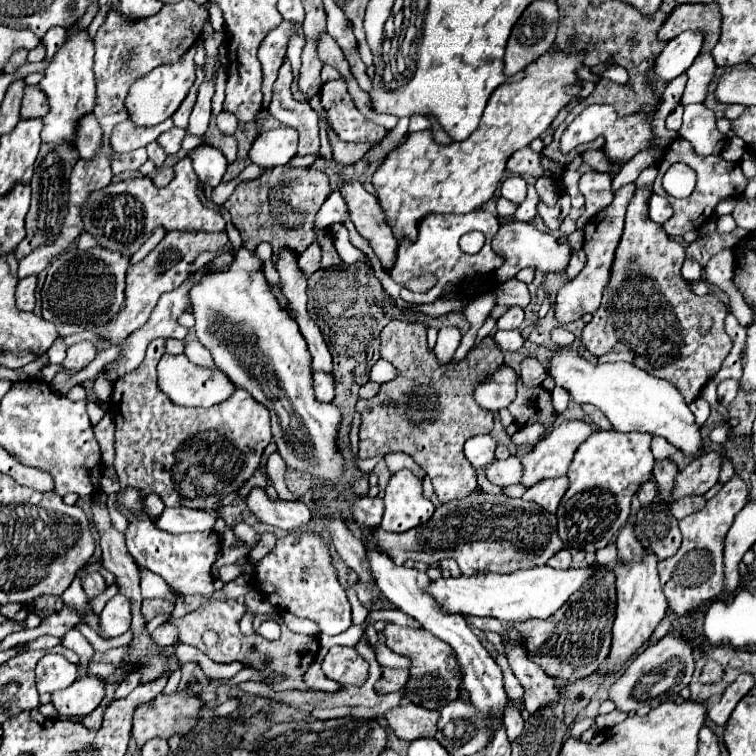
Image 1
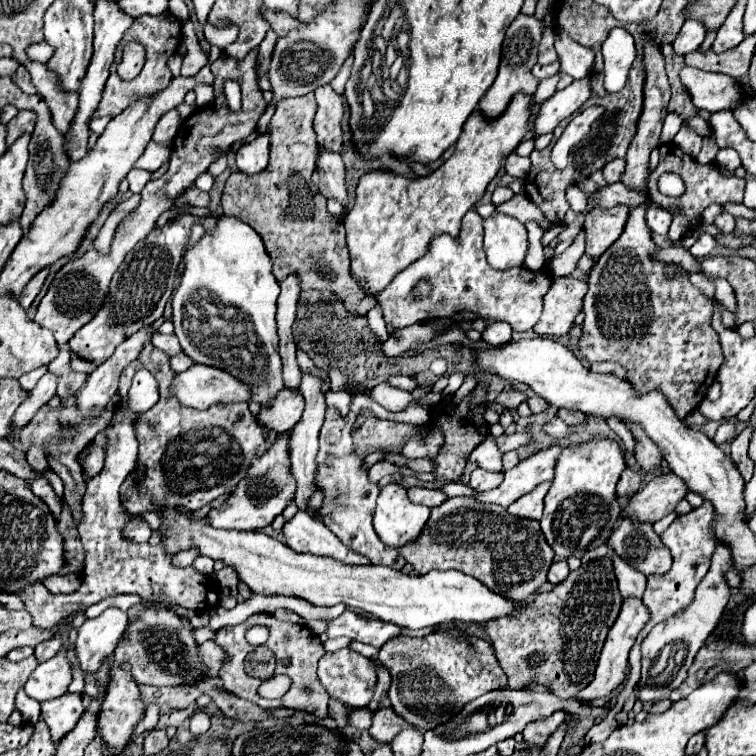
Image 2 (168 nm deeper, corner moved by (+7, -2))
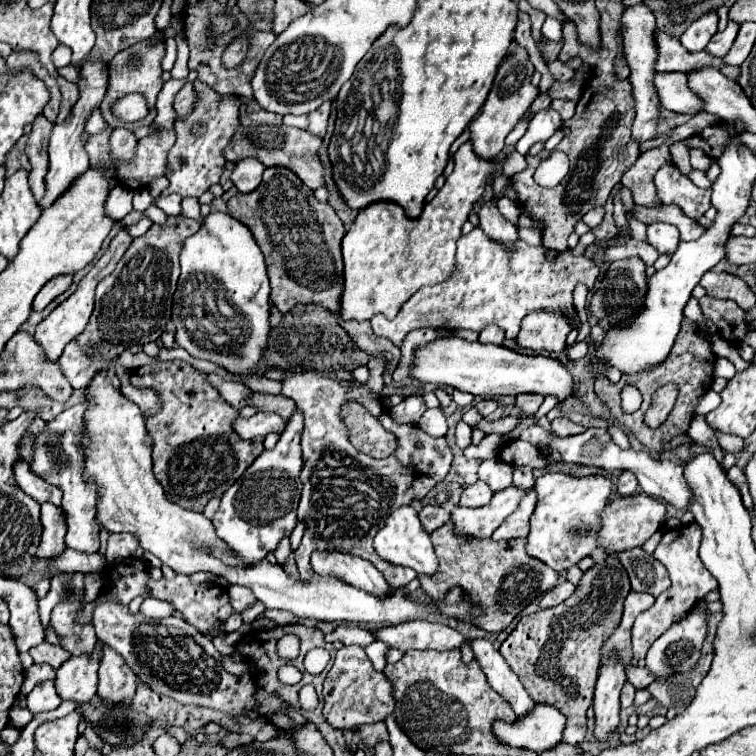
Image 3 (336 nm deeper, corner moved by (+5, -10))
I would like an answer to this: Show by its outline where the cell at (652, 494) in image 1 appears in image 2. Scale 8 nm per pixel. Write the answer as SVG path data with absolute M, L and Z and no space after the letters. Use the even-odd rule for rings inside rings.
M624 468L622 476L618 480L618 486L616 486L616 494L620 498L630 498L630 496L634 496L640 490L640 484L642 484L640 474L634 472L632 468Z

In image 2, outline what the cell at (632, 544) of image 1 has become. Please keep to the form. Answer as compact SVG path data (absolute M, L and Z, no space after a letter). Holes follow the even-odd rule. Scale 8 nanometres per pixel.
M614 556L612 560L614 560L614 572L618 578L622 598L642 598L646 588L646 576L642 572L636 572L630 564L626 564L618 556Z

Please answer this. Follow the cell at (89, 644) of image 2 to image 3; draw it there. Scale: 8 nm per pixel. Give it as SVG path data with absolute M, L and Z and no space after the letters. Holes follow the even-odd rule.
M98 640L92 652L72 656L56 670L56 690L62 700L76 700L84 704L96 696L102 650L104 644Z

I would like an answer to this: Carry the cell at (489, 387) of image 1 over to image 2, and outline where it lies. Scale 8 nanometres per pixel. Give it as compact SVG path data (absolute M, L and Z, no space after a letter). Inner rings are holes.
M502 392L498 398L496 398L496 402L500 402L504 408L508 408L508 410L514 410L514 408L518 408L522 402L526 402L528 398L526 396L518 396L518 392Z

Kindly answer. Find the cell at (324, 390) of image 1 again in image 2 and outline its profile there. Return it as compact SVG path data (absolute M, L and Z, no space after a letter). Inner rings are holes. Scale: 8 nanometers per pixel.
M280 390L270 400L270 404L260 408L260 412L254 418L258 426L282 434L288 432L296 424L296 420L300 420L302 408L304 408L304 398L300 396L300 392Z

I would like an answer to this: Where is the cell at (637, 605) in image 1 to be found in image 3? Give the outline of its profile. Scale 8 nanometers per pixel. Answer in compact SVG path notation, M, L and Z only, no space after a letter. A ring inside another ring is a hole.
M610 656L606 664L600 666L600 676L596 682L594 696L594 712L596 712L596 738L606 740L618 728L618 712L620 712L620 692L626 682L626 672L622 672L622 664Z

